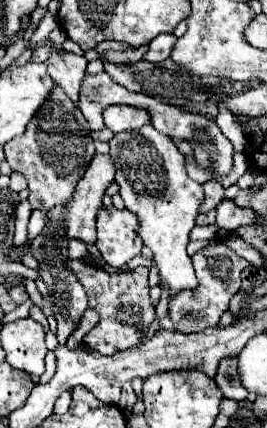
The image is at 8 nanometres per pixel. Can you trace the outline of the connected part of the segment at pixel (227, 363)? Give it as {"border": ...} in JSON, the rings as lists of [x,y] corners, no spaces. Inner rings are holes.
{"border":[[[238,356],[224,358],[218,364],[218,372],[214,376],[214,382],[226,398],[240,402],[240,400],[246,400],[246,396],[248,396],[248,390],[242,386],[242,380],[238,378]]]}

